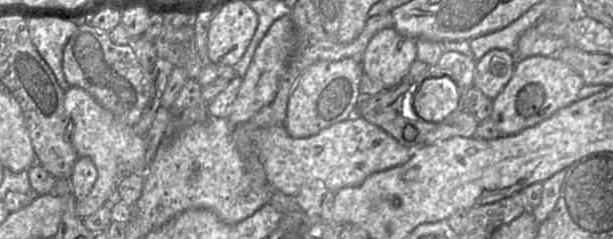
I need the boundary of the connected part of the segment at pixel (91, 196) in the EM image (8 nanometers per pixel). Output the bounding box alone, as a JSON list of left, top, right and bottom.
[64,86,146,219]

